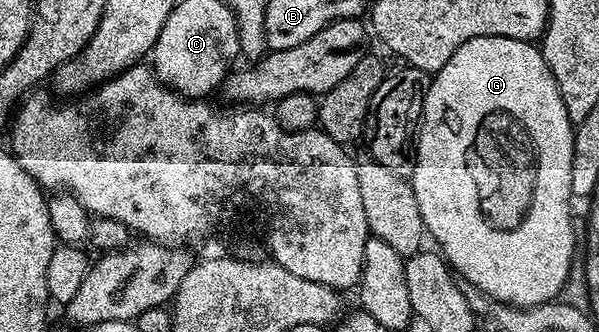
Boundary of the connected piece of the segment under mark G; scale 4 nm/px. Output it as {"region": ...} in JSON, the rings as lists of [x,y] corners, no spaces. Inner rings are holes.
{"region":[[[477,37],[468,43],[464,43],[452,55],[452,59],[448,59],[448,63],[444,63],[444,67],[440,67],[438,72],[429,78],[426,86],[426,98],[422,104],[422,119],[416,134],[416,156],[414,158],[414,171],[412,174],[412,184],[416,191],[416,203],[420,203],[420,215],[426,224],[427,234],[432,238],[443,257],[446,258],[447,265],[458,277],[468,279],[468,283],[472,283],[476,287],[480,287],[482,293],[487,293],[494,301],[503,301],[509,305],[514,305],[518,309],[530,309],[533,305],[543,305],[546,301],[555,300],[565,290],[566,279],[570,276],[570,267],[575,264],[574,257],[574,221],[570,218],[570,201],[574,197],[572,191],[572,151],[574,150],[574,131],[575,122],[570,120],[568,111],[564,107],[564,99],[560,99],[560,91],[556,87],[556,79],[552,75],[552,71],[548,67],[548,63],[544,63],[542,58],[542,50],[537,44],[529,41],[517,41],[516,39],[508,39],[507,37]]]}

